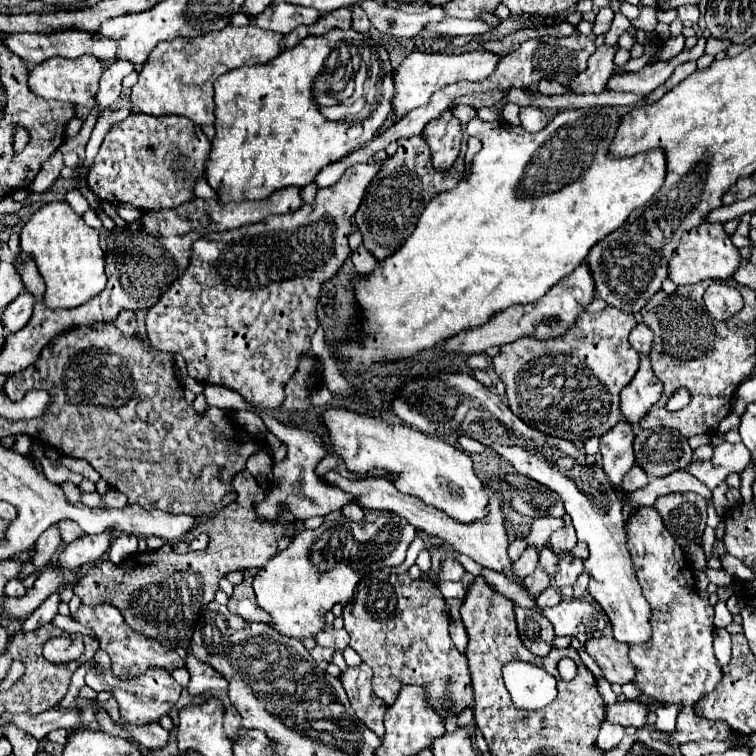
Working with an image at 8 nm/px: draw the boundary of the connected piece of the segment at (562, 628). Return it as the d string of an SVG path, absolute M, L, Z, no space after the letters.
M563 600L553 608L541 610L553 624L557 636L575 636L579 632L597 632L605 628L605 614L599 606L583 600Z

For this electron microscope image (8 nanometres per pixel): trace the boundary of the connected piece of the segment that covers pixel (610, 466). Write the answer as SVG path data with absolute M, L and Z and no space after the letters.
M621 420L613 430L609 430L609 434L605 434L601 438L601 456L603 456L603 470L609 476L611 484L615 486L615 490L621 494L621 498L625 500L625 506L629 508L629 516L637 514L639 506L637 504L629 504L627 502L627 492L621 488L621 480L623 476L631 470L631 466L635 464L635 456L633 456L633 440L635 440L635 432L633 426L625 420Z

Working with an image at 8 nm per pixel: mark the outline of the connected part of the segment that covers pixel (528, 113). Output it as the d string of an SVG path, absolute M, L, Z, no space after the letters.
M525 106L525 108L521 108L519 120L521 120L521 126L523 126L527 132L539 132L539 130L543 130L543 126L547 124L545 112L543 112L541 108L535 108L535 106Z

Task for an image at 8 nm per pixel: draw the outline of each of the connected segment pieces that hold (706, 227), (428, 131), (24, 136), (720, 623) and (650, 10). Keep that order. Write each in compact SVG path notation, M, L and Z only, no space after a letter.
M703 222L699 228L693 228L683 234L671 262L669 262L669 278L675 284L697 284L701 280L729 280L733 272L739 268L741 256L733 246L731 236L725 232L719 222Z
M447 110L441 118L431 120L425 126L423 136L431 148L433 166L437 170L447 170L459 156L462 142L461 122L451 114L451 110Z
M15 126L15 130L13 130L13 148L15 148L17 152L21 152L21 150L27 146L27 142L29 142L27 130L21 130L19 126Z
M719 600L719 602L715 604L715 626L717 626L717 628L725 628L725 626L729 626L731 622L733 622L733 620L731 620L731 614L729 614L725 602Z
M644 6L641 9L640 16L631 21L631 25L636 29L642 29L648 31L649 33L653 32L656 28L658 22L656 19L657 10L650 6Z

